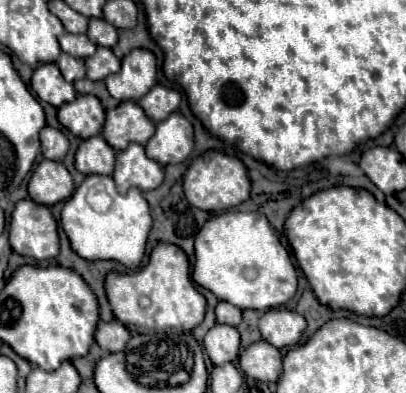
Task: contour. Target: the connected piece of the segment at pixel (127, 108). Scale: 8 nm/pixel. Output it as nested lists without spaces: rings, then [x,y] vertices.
[[[121,102],[107,112],[103,138],[113,150],[125,150],[129,142],[145,144],[155,132],[155,124],[135,102]]]

